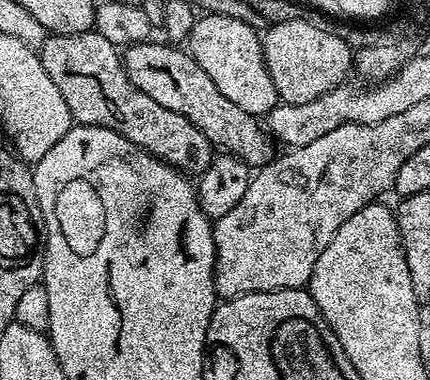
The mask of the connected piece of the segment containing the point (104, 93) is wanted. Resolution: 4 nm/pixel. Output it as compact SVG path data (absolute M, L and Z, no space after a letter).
M94 31L51 35L38 54L45 71L49 71L49 79L61 91L65 107L69 107L72 122L117 131L117 135L153 154L158 161L188 175L202 174L211 164L213 146L206 135L188 117L161 107L157 99L149 99L137 88L125 71L120 50L105 35Z

